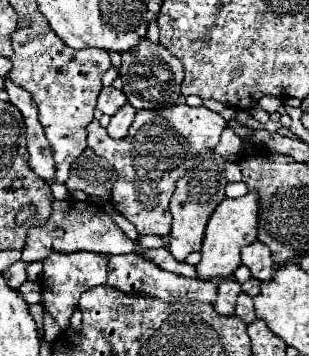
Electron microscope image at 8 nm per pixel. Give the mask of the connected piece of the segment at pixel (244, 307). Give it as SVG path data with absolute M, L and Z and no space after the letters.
M242 293L238 297L238 305L236 305L236 317L240 317L246 325L250 325L254 321L254 311L252 311L252 297L248 297L246 293Z

